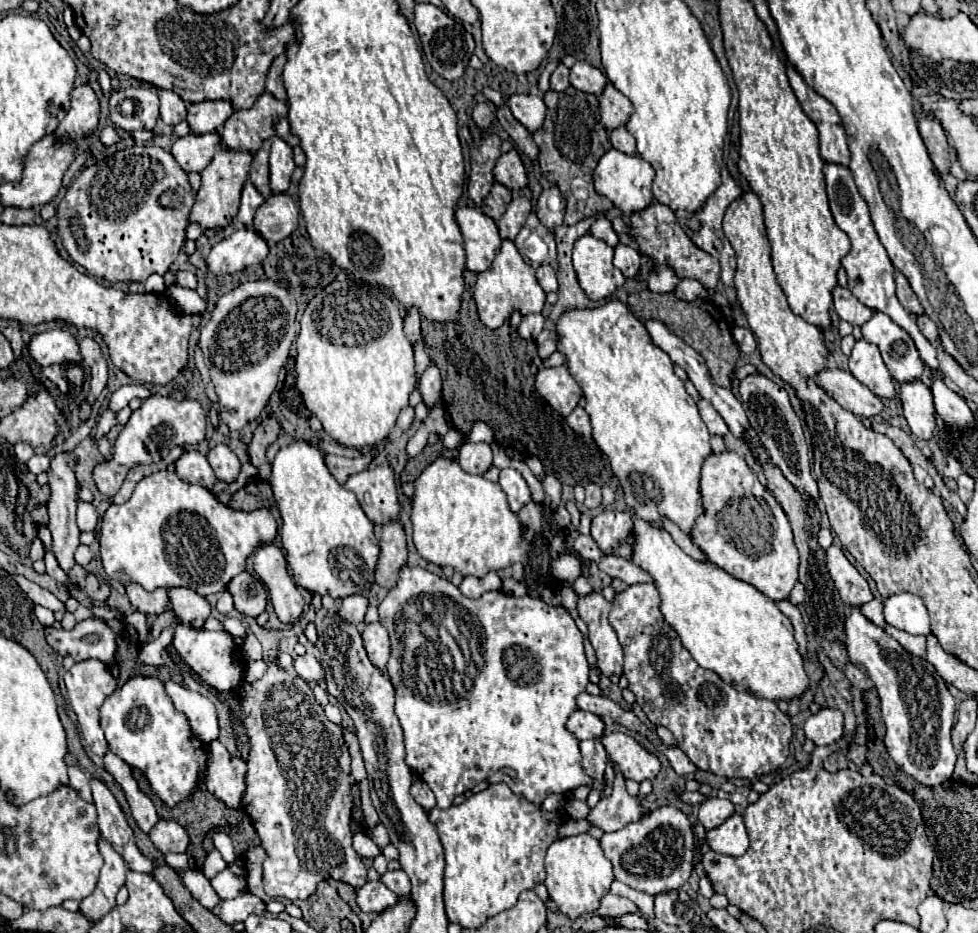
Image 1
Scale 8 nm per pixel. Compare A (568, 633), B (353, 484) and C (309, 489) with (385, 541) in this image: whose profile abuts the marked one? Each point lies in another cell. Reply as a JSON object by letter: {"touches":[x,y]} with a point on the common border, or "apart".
{"A":{"touches":[397,577]},"B":{"touches":[386,523]},"C":{"touches":[379,554]}}

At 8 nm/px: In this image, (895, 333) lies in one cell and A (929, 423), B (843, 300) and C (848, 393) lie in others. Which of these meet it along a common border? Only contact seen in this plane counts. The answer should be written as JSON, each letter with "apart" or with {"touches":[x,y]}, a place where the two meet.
{"A":{"touches":[908,381]},"B":{"touches":[868,319]},"C":"apart"}

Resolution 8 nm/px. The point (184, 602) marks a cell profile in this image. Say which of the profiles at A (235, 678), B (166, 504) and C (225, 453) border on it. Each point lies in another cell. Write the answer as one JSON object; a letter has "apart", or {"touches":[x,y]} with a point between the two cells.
{"A":{"touches":[192,627]},"B":{"touches":[188,588]},"C":"apart"}

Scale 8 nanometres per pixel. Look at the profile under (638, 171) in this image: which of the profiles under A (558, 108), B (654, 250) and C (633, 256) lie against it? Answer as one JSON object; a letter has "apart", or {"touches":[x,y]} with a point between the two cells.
{"A":{"touches":[593,182]},"B":{"touches":[642,209]},"C":"apart"}

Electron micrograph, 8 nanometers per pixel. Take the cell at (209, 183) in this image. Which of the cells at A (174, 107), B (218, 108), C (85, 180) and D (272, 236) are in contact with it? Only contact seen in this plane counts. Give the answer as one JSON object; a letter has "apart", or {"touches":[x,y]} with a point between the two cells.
{"A":"apart","B":"apart","C":{"touches":[189,214]},"D":"apart"}

